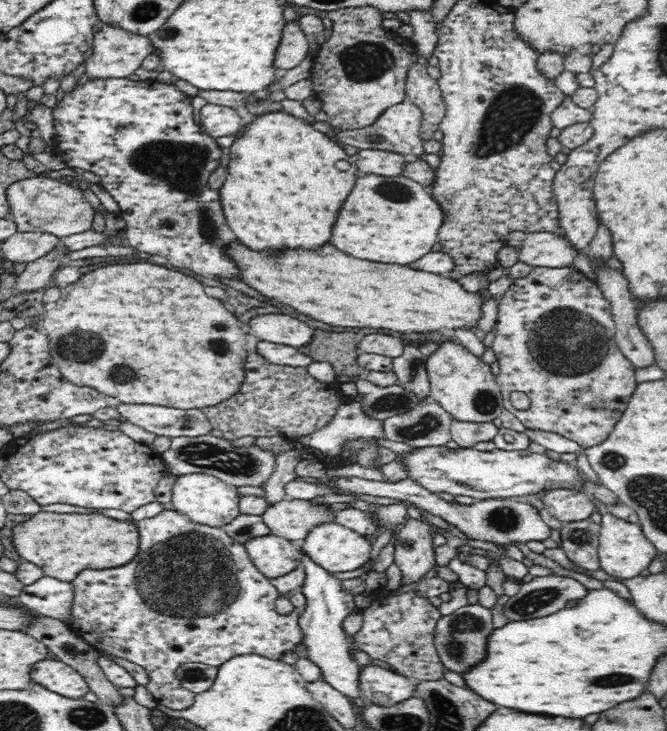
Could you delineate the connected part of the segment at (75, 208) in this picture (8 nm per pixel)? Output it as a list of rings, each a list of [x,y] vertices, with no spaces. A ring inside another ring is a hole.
[[[42,175],[13,182],[7,192],[10,214],[18,232],[49,233],[58,238],[91,230],[96,216],[76,184],[52,180]]]

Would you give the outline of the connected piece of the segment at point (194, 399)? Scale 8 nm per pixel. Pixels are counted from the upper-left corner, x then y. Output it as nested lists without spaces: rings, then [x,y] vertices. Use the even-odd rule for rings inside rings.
[[[156,264],[106,266],[82,275],[74,284],[59,287],[58,300],[44,306],[38,327],[52,346],[58,346],[58,340],[70,334],[66,342],[60,344],[62,356],[78,362],[92,362],[116,384],[132,380],[152,380],[160,382],[160,386],[172,384],[172,398],[166,400],[170,404],[160,406],[182,410],[205,409],[228,400],[240,390],[244,382],[244,364],[249,354],[246,351],[247,334],[236,315],[228,312],[220,300],[206,296],[204,288],[194,278]],[[90,332],[98,334],[102,342],[92,342]]]

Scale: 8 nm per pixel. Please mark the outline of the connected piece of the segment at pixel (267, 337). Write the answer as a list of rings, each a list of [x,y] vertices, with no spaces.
[[[264,314],[249,323],[250,334],[266,341],[299,349],[314,338],[315,330],[286,314]]]

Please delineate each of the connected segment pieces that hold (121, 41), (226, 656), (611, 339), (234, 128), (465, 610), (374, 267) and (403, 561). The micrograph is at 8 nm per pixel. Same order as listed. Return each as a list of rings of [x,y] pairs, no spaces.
[[[102,22],[94,32],[92,54],[85,60],[86,74],[92,78],[126,78],[142,66],[145,58],[154,52],[155,46],[147,36],[124,30],[119,26]]]
[[[164,509],[158,515],[134,522],[139,530],[139,551],[135,559],[118,570],[102,569],[102,570],[83,570],[71,582],[74,589],[73,605],[71,608],[71,626],[70,628],[79,636],[85,637],[85,641],[90,643],[100,652],[108,655],[126,659],[138,666],[142,666],[148,676],[150,676],[150,684],[148,684],[148,692],[152,693],[156,702],[162,706],[166,706],[172,710],[186,710],[194,705],[195,695],[187,691],[181,686],[176,672],[179,666],[187,662],[202,663],[220,668],[225,662],[234,657],[245,654],[257,654],[264,658],[272,660],[281,660],[282,655],[289,650],[294,650],[296,645],[301,642],[302,631],[298,627],[298,617],[301,609],[296,609],[288,616],[276,614],[275,602],[279,596],[276,587],[270,583],[270,579],[266,578],[250,560],[246,547],[242,543],[236,542],[226,534],[223,528],[209,527],[200,523],[195,523],[190,517],[181,512]]]
[[[572,266],[563,268],[549,268],[549,267],[534,267],[530,274],[526,274],[522,278],[514,278],[508,286],[508,290],[504,292],[498,300],[497,323],[495,327],[495,338],[489,343],[496,362],[498,363],[498,376],[495,378],[500,393],[505,401],[511,392],[524,392],[530,399],[530,406],[527,410],[517,411],[505,403],[504,407],[510,411],[518,420],[530,430],[546,430],[546,432],[554,432],[560,434],[579,444],[582,448],[587,449],[593,446],[601,445],[613,432],[614,427],[620,420],[622,413],[625,412],[630,397],[634,394],[636,386],[635,374],[636,371],[632,367],[632,363],[622,355],[620,349],[615,344],[615,323],[613,322],[613,314],[611,311],[611,304],[603,295],[594,282],[590,281],[582,273],[576,271]]]
[[[208,103],[202,107],[200,118],[203,129],[214,138],[235,135],[246,128],[233,108]]]
[[[480,604],[466,605],[456,612],[438,619],[434,632],[434,647],[444,668],[464,674],[486,658],[486,638],[492,634],[492,613]]]
[[[232,244],[230,256],[242,269],[243,282],[250,285],[282,304],[291,306],[298,313],[311,316],[314,320],[331,325],[332,327],[388,330],[401,334],[420,335],[437,333],[442,329],[466,331],[478,329],[482,316],[484,298],[479,292],[466,290],[457,280],[442,274],[434,274],[422,270],[412,270],[406,266],[392,266],[392,264],[376,264],[368,260],[352,258],[340,250],[336,250],[332,244],[322,246],[322,250],[316,252],[304,252],[304,250],[286,250],[278,258],[270,258],[266,254],[258,254],[252,250],[246,250],[242,244]]]
[[[410,519],[400,529],[393,560],[401,572],[400,586],[418,584],[435,567],[432,534],[434,528],[425,519]]]

